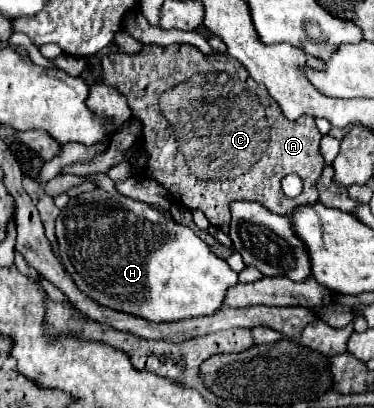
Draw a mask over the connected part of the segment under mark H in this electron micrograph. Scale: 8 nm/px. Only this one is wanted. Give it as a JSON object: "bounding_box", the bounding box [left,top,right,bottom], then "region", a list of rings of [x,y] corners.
{"bounding_box":[56,188,238,322],"region":[[[94,188],[92,192],[84,192],[68,200],[58,216],[56,238],[60,244],[62,264],[84,294],[102,306],[150,322],[178,322],[184,318],[210,316],[224,306],[228,288],[238,284],[238,274],[224,258],[216,256],[192,228],[168,220],[160,210],[146,202],[138,202],[122,194],[110,194],[102,188]]]}

